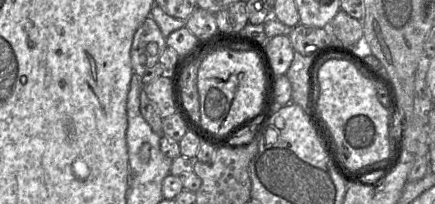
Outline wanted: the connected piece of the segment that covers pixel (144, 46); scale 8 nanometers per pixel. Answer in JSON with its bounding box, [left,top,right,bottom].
[130,16,166,77]

